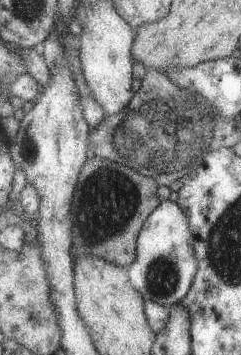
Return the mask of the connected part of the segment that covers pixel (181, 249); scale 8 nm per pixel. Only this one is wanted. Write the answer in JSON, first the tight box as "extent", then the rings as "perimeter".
{"extent":[129,200,201,307],"perimeter":[[[164,200],[146,222],[139,237],[137,260],[129,268],[133,284],[145,295],[147,301],[153,299],[170,307],[183,303],[201,268],[195,248],[196,241],[190,216],[182,204]]]}

